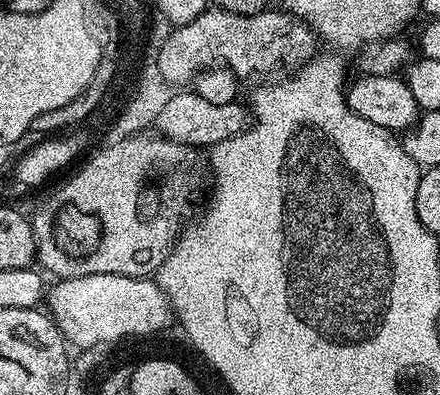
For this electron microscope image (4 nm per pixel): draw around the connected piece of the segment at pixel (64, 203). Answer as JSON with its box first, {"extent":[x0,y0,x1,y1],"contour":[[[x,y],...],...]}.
{"extent":[32,133,208,279],"contour":[[[141,133],[138,135],[129,135],[119,138],[111,147],[106,147],[103,151],[98,151],[75,175],[71,174],[68,178],[66,190],[57,198],[49,196],[46,204],[39,209],[35,215],[32,215],[32,224],[34,226],[34,240],[38,250],[36,259],[43,272],[51,271],[54,277],[58,279],[71,279],[72,277],[88,277],[96,273],[112,273],[113,275],[123,275],[124,277],[136,277],[144,279],[153,276],[158,270],[158,266],[168,258],[174,244],[178,241],[178,236],[182,234],[187,226],[190,214],[194,211],[194,202],[202,195],[202,190],[208,187],[208,159],[205,154],[197,147],[189,147],[183,143],[177,143],[171,139],[165,139],[157,133]]]}

